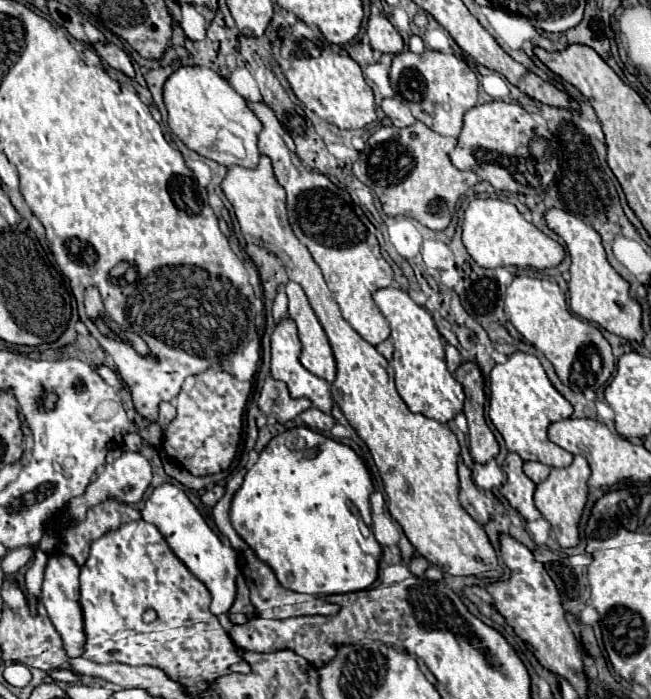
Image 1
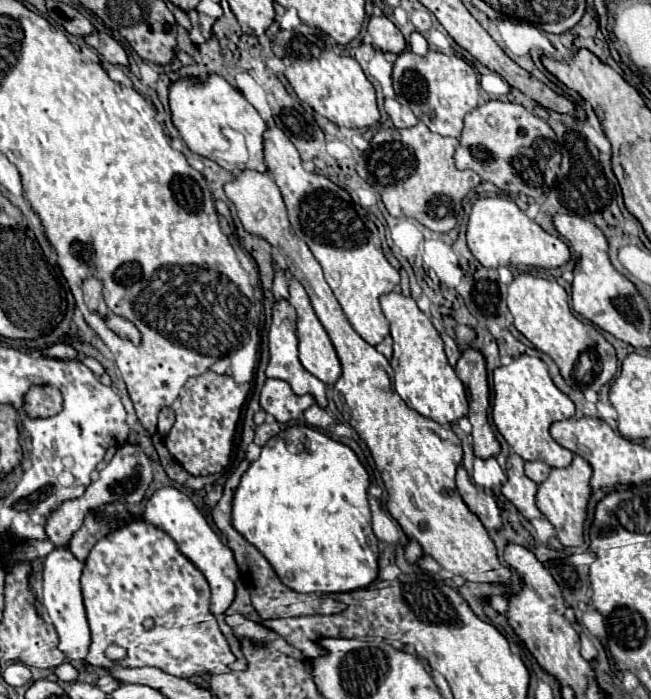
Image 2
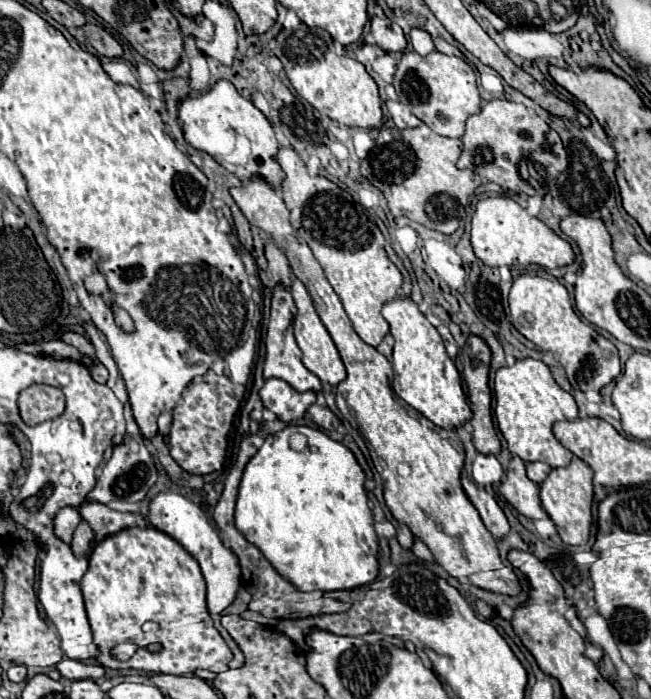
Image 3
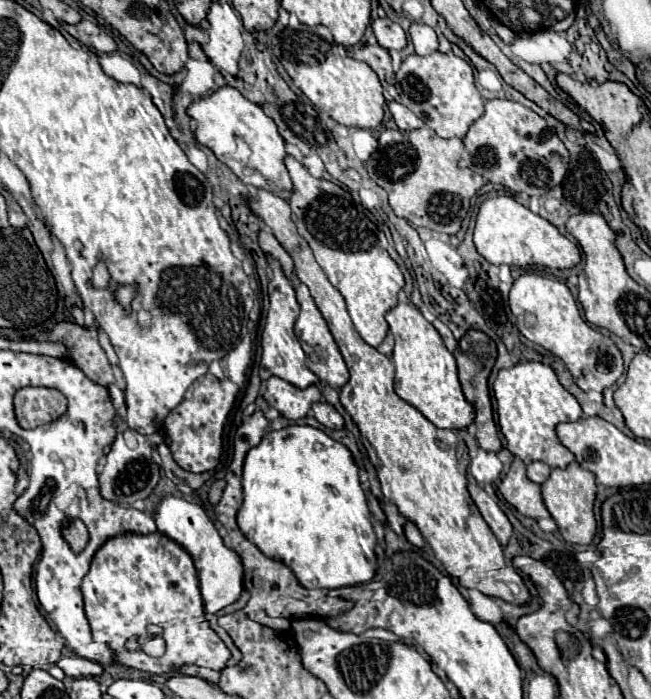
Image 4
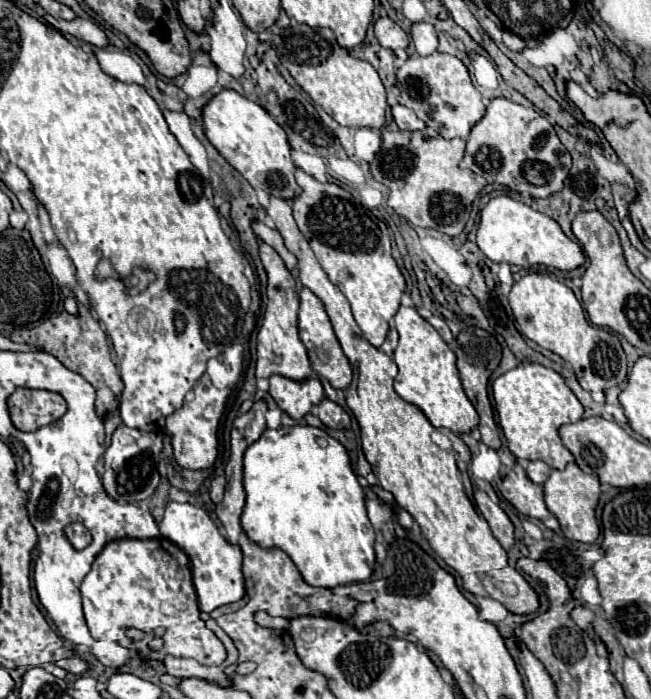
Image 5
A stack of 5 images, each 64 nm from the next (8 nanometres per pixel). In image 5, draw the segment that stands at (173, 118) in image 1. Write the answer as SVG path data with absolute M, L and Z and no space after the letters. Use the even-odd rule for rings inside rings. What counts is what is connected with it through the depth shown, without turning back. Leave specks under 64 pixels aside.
M222 90L202 106L204 136L222 154L222 158L242 174L252 188L260 188L270 196L292 200L298 194L294 182L294 162L290 158L290 144L282 126L268 116L268 112L238 94L236 90Z

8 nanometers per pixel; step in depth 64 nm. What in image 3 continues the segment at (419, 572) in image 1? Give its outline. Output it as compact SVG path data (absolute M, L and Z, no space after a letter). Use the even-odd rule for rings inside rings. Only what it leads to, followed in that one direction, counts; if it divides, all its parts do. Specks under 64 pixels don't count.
M397 524L397 540L404 549L412 549L414 536L406 526L402 524Z

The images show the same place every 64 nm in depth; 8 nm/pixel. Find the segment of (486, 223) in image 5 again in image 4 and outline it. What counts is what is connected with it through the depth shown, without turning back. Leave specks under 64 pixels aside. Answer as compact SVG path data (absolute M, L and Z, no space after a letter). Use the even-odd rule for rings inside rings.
M496 196L480 204L474 226L474 246L482 258L496 266L546 266L564 270L574 268L580 262L578 248L568 238L564 238L556 226L530 212L512 196Z

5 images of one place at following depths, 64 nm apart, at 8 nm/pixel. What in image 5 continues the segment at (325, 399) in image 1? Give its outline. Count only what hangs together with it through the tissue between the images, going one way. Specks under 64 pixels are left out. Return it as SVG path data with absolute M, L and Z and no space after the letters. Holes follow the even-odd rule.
M260 242L260 260L266 268L268 277L266 304L262 325L258 331L258 362L256 362L256 376L270 378L272 374L302 382L312 376L312 368L306 356L306 348L298 338L298 308L300 298L296 292L296 284L292 274L286 270L282 258L264 242Z

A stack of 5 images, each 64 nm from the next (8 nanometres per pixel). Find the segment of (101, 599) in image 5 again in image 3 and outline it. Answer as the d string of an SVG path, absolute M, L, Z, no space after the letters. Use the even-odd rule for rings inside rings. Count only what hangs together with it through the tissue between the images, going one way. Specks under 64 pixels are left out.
M154 526L124 528L100 540L90 554L88 570L80 586L98 648L94 660L100 666L134 668L156 674L192 674L200 668L210 672L228 670L232 652L208 614L206 582L198 562L174 538ZM146 620L158 622L160 630L150 634L142 632ZM122 642L134 642L138 650L132 658L118 662L110 656L110 648ZM148 642L160 642L160 652L150 652Z

